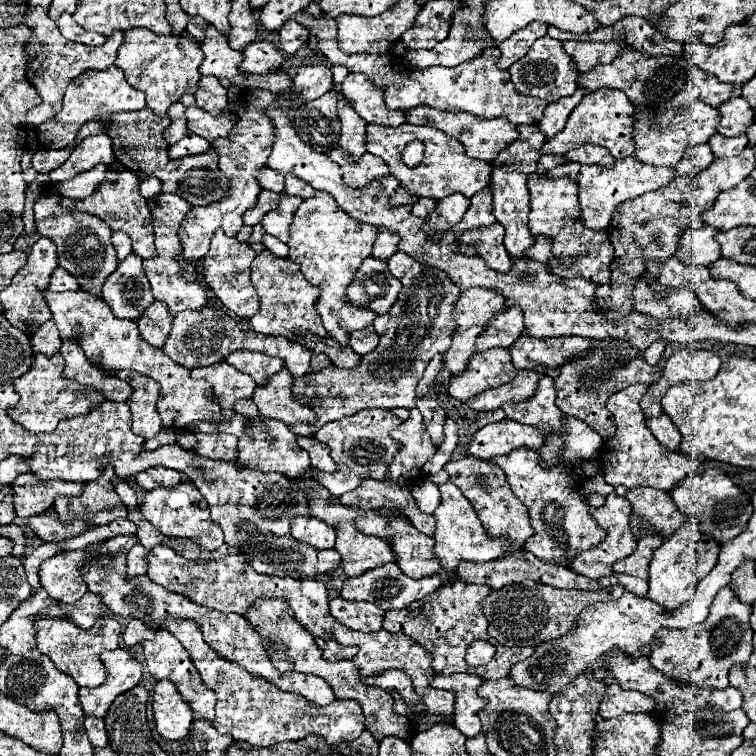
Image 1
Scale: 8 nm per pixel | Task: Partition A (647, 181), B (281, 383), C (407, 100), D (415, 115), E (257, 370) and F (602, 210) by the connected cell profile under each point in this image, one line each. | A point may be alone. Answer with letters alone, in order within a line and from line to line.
A F
B
C
D
E

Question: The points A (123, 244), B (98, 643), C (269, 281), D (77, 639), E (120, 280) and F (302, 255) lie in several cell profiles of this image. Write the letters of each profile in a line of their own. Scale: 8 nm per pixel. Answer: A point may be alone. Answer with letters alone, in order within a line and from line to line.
A
B D
C
E
F

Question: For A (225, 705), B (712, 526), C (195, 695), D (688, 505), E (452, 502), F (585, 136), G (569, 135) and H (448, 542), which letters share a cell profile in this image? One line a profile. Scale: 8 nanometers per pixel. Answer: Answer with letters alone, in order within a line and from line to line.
A
B D
C
E H
F G

